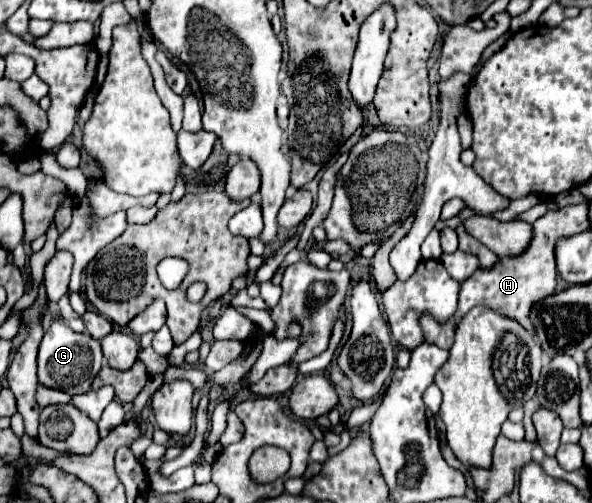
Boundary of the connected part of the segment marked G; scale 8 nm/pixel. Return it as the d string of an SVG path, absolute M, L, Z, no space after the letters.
M52 322L42 338L38 352L38 382L56 390L64 390L72 396L90 392L92 382L102 368L102 348L100 342L88 334L78 334L70 330L64 322Z

